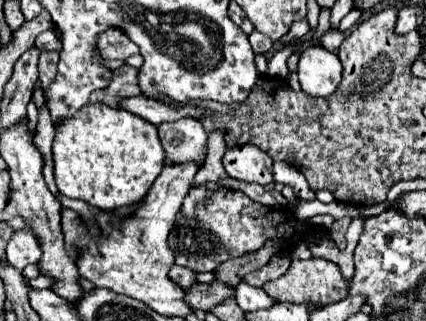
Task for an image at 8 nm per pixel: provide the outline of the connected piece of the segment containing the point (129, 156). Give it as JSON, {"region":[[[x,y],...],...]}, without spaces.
{"region":[[[86,104],[80,114],[56,128],[54,178],[60,194],[108,212],[140,202],[164,168],[158,128],[106,104]]]}

